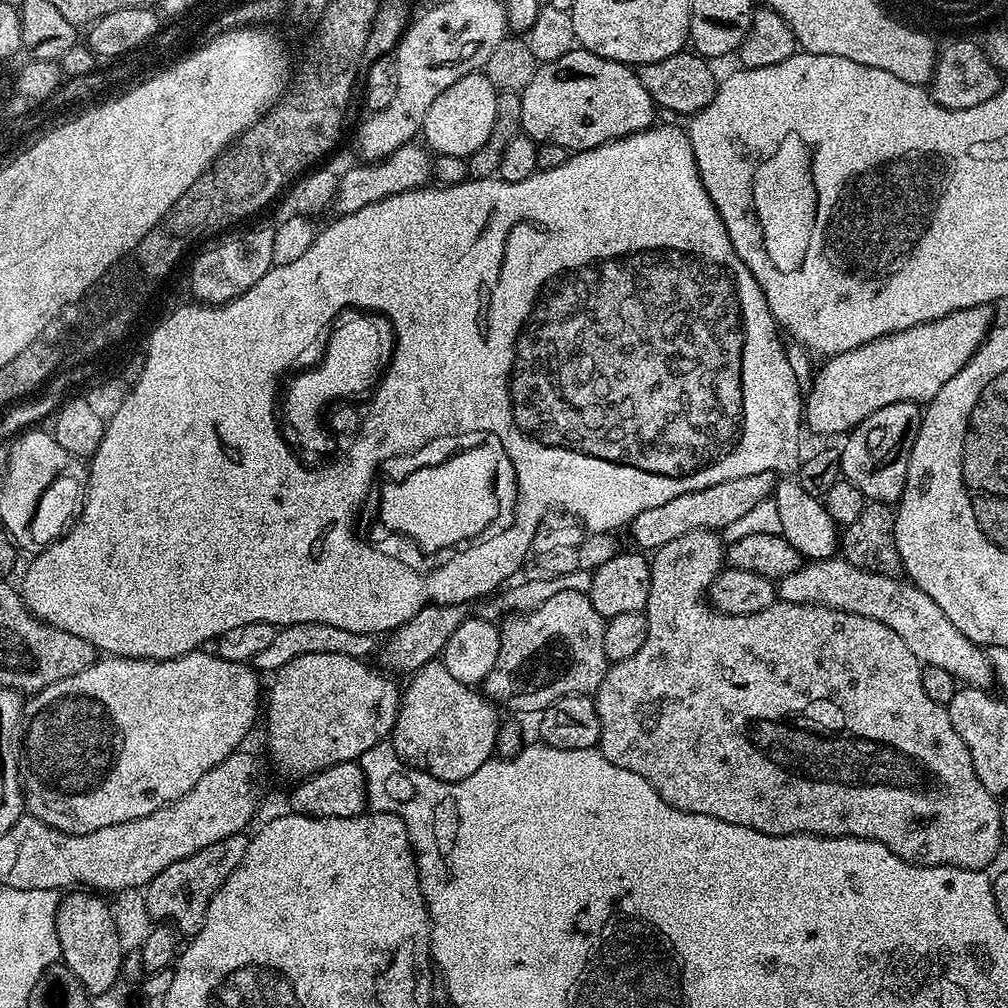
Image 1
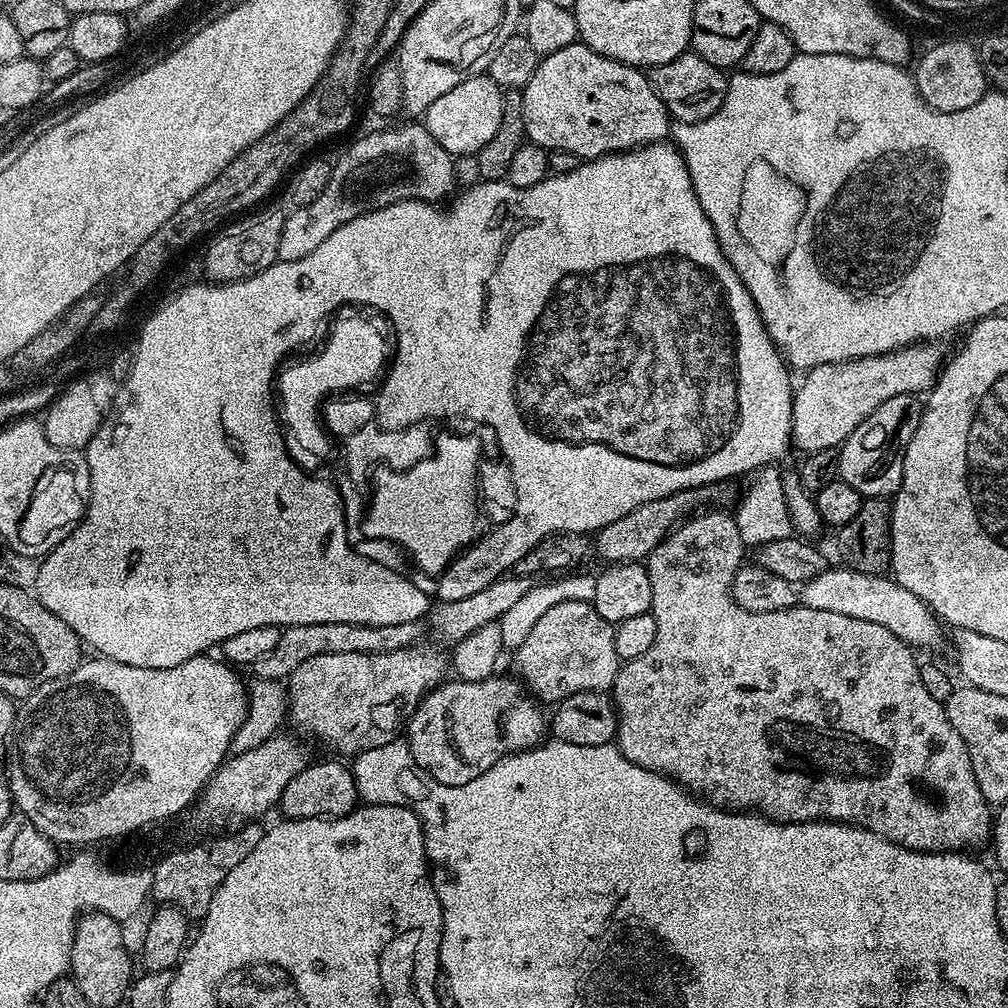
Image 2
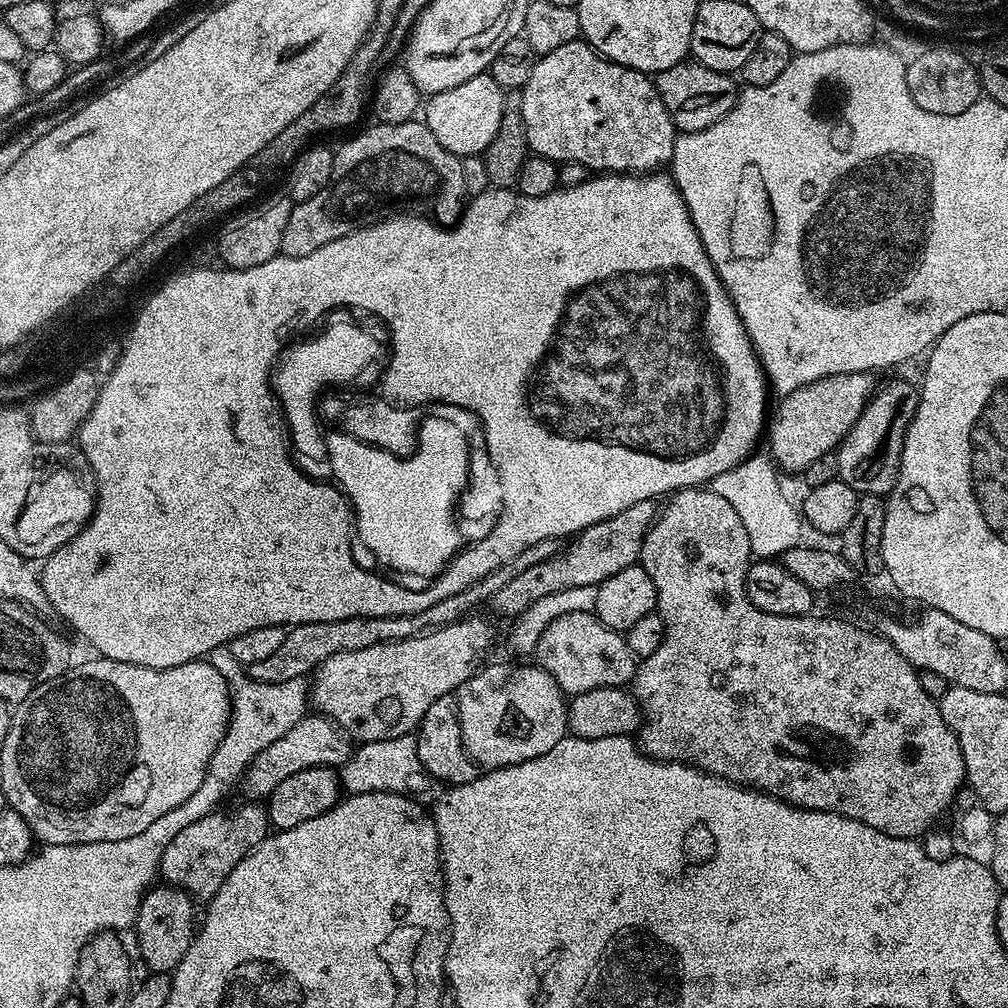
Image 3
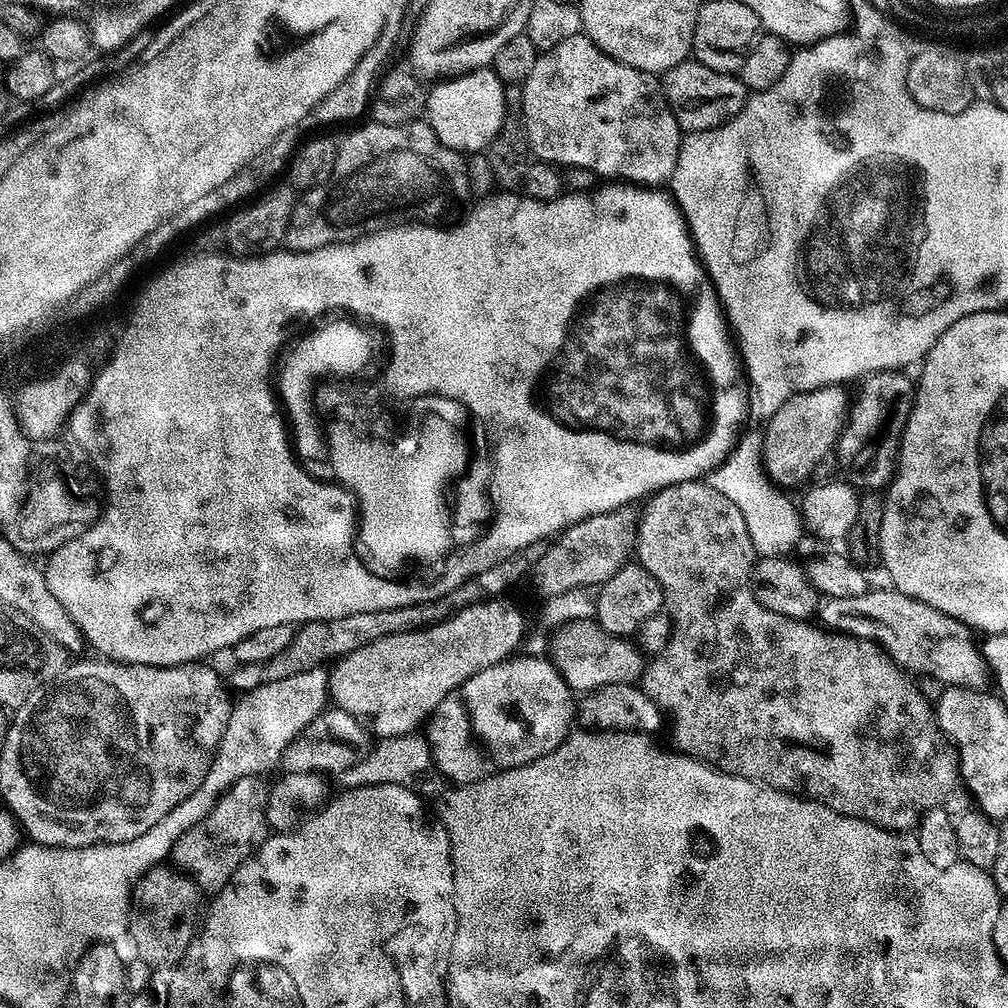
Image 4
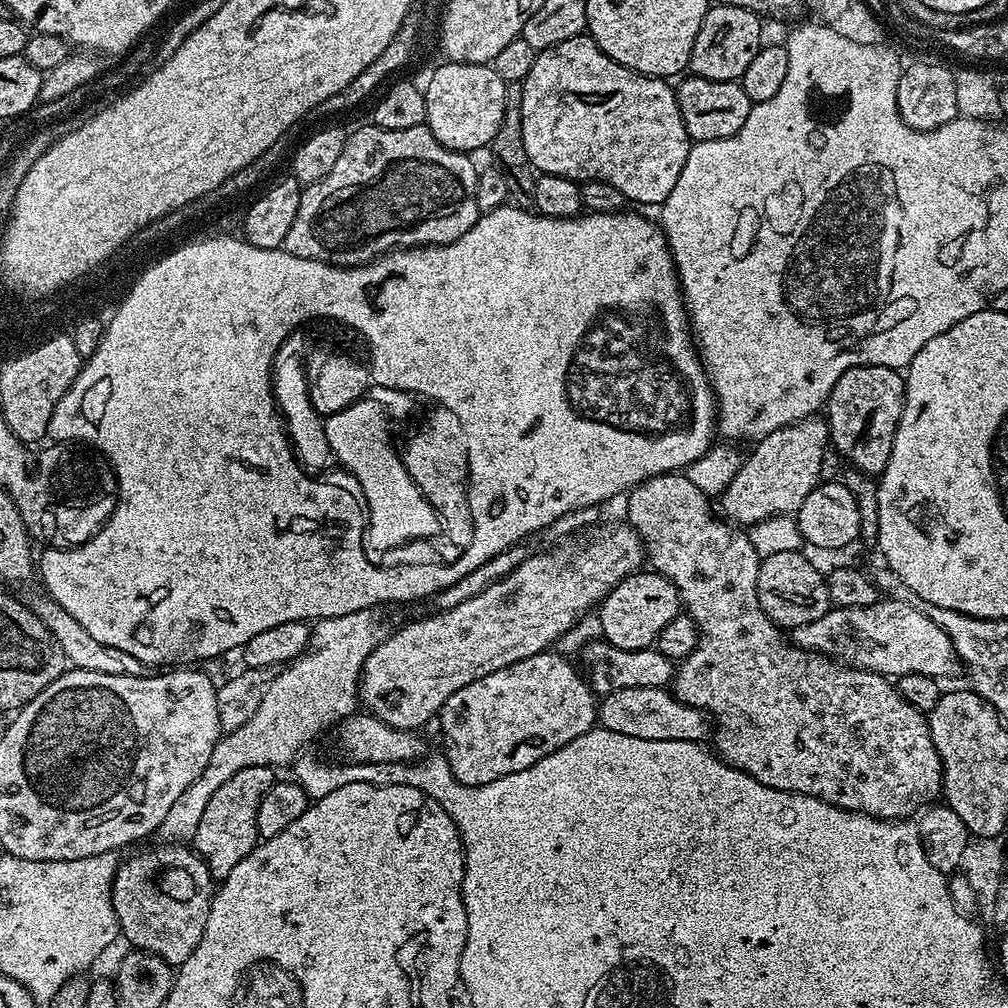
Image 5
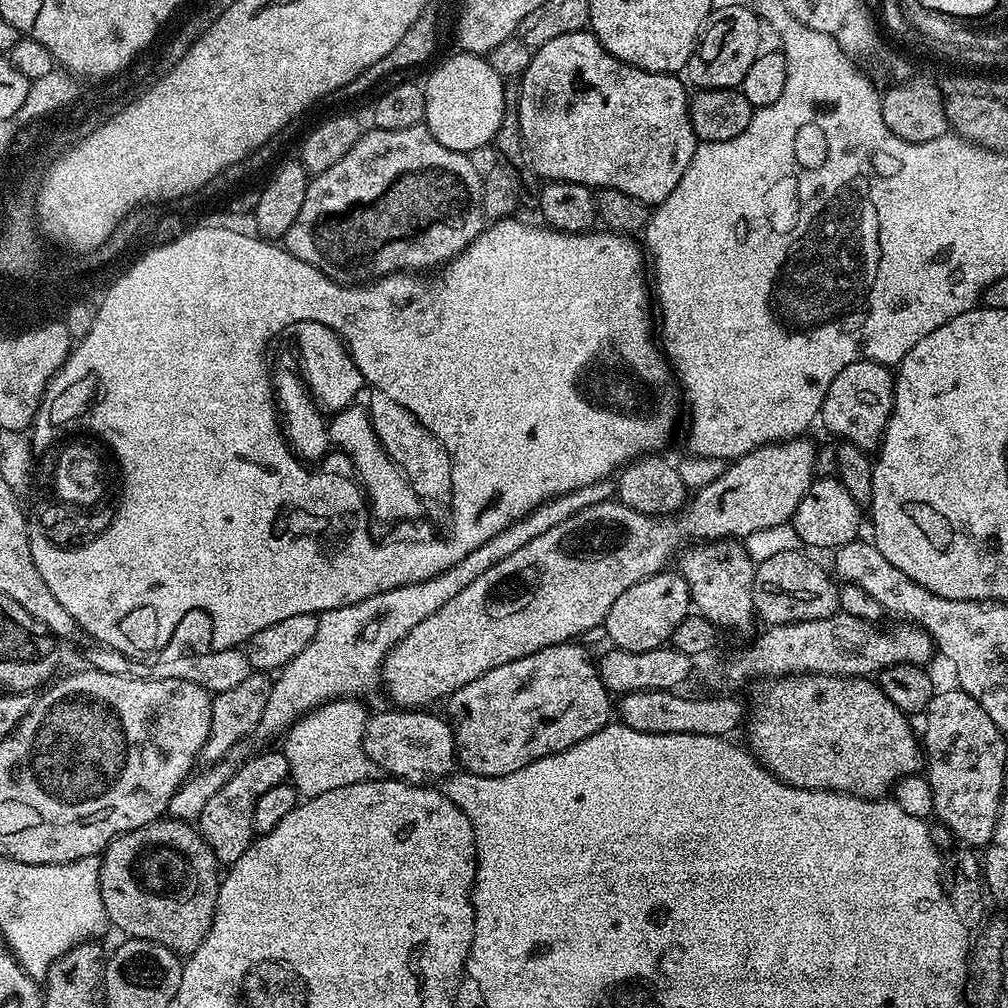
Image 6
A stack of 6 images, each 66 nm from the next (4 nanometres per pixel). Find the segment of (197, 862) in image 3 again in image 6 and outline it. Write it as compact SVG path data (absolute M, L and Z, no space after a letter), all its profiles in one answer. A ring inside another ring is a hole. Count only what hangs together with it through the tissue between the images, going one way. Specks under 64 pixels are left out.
M283 751L260 752L250 757L245 764L241 763L226 786L222 786L222 790L218 790L218 794L206 802L206 810L202 810L198 821L198 831L221 865L230 866L238 862L242 854L246 854L254 839L252 819L258 798L262 798L266 790L285 783L289 776L288 759L284 757Z

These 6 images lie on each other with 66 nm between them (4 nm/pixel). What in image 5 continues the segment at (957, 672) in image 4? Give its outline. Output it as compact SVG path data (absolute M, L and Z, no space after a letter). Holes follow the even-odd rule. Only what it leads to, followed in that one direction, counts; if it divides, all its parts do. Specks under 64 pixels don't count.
M880 598L876 603L865 608L833 606L826 614L822 614L822 618L814 618L814 622L806 622L806 626L791 629L790 640L796 647L804 648L807 652L821 652L824 656L835 657L854 668L865 668L871 672L877 672L880 676L899 678L906 674L926 674L945 678L944 676L950 675L955 668L958 668L956 648L952 645L952 640L946 634L946 630L942 630L938 622L931 620L923 607L912 604L907 604L904 600Z

